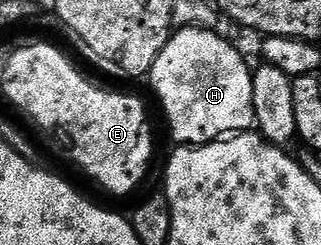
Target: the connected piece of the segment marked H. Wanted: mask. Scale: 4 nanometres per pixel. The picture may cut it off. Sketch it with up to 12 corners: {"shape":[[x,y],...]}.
{"shape":[[170,33],[149,70],[174,143],[254,129],[253,73],[223,35]]}

